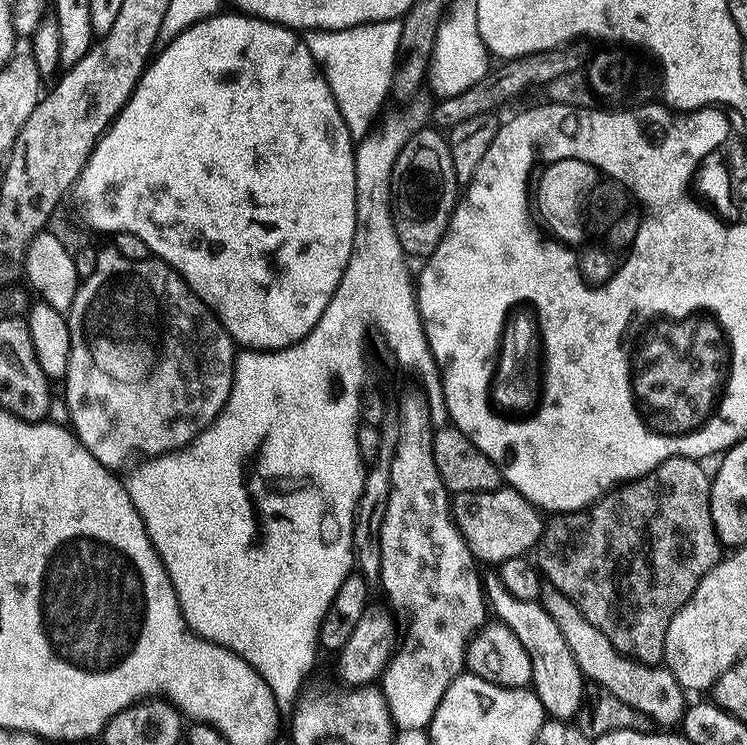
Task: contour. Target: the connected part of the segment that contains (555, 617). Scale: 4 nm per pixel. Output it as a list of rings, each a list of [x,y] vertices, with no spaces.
[[[545,583],[540,590],[540,598],[538,603],[544,607],[546,614],[550,614],[550,618],[558,626],[558,631],[562,633],[562,638],[566,638],[566,646],[570,646],[570,652],[574,654],[574,660],[578,662],[578,666],[582,670],[582,674],[589,681],[592,680],[596,684],[604,687],[603,691],[609,696],[614,696],[619,700],[626,702],[628,706],[638,710],[651,717],[651,719],[660,726],[668,726],[664,724],[681,723],[686,707],[685,689],[680,687],[680,683],[674,678],[674,674],[663,666],[653,666],[651,664],[641,664],[639,660],[634,660],[623,656],[621,652],[615,648],[610,642],[610,638],[606,638],[606,634],[602,634],[602,630],[598,630],[594,626],[590,626],[590,622],[586,618],[586,614],[582,614],[582,610],[570,598],[566,598],[566,594],[562,594],[562,590],[558,590],[553,584]]]

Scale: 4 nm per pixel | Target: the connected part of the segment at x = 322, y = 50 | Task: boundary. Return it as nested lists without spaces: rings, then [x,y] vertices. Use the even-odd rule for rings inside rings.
[[[394,19],[379,20],[359,28],[333,28],[314,42],[316,64],[324,73],[353,141],[363,140],[373,129],[372,116],[379,112],[384,98],[388,92],[390,94],[390,77],[398,63],[400,25],[401,21]]]

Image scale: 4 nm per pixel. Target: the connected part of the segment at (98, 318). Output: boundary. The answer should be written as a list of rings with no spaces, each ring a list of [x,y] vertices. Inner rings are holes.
[[[115,246],[104,249],[101,247],[96,253],[94,274],[83,277],[72,307],[68,309],[66,315],[72,342],[71,362],[66,377],[66,385],[68,384],[66,399],[71,416],[70,424],[75,431],[77,441],[84,444],[94,454],[94,458],[98,458],[100,464],[116,470],[131,452],[163,454],[167,451],[175,451],[188,444],[203,428],[209,427],[219,417],[232,389],[232,367],[236,364],[237,349],[234,347],[232,335],[220,324],[220,319],[215,312],[200,301],[200,296],[194,294],[191,286],[165,260],[155,258],[135,260],[132,256],[125,256]]]

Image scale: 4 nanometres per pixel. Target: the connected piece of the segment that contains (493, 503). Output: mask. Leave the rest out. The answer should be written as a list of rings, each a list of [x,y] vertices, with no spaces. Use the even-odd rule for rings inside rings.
[[[501,486],[492,492],[457,492],[450,511],[477,561],[489,560],[492,566],[499,566],[506,558],[531,553],[539,545],[544,525],[541,513],[510,487]]]

